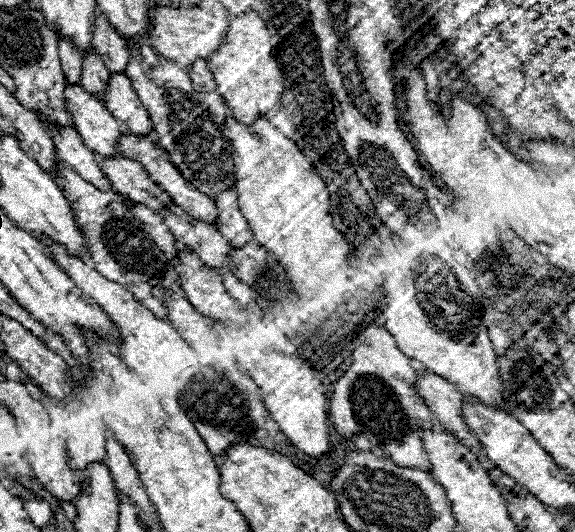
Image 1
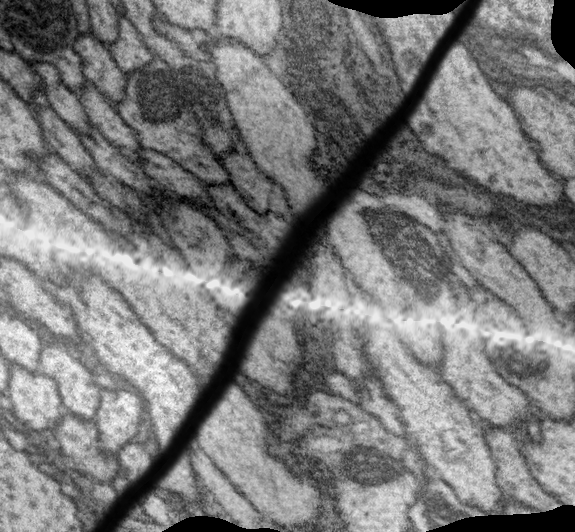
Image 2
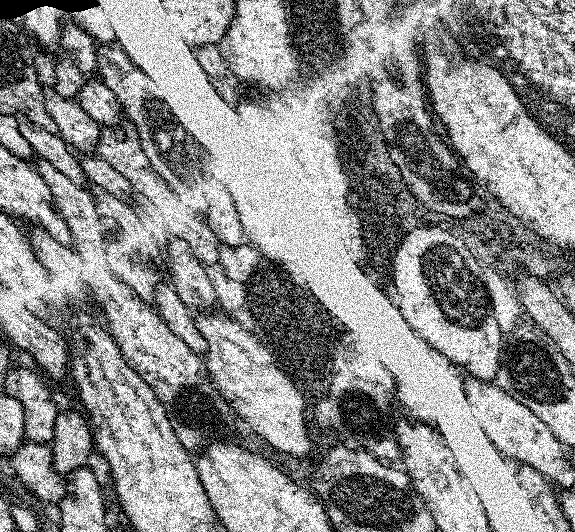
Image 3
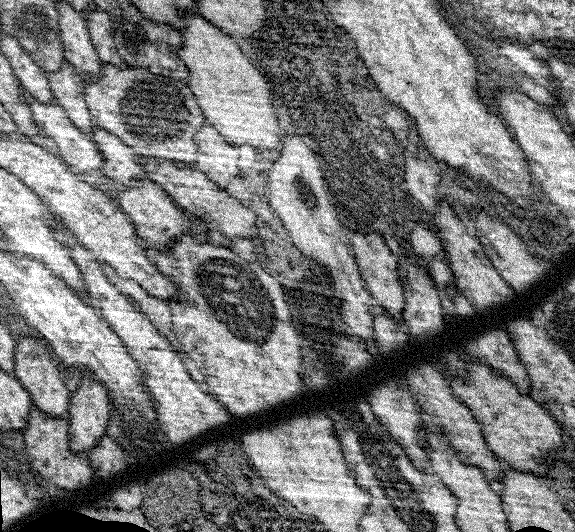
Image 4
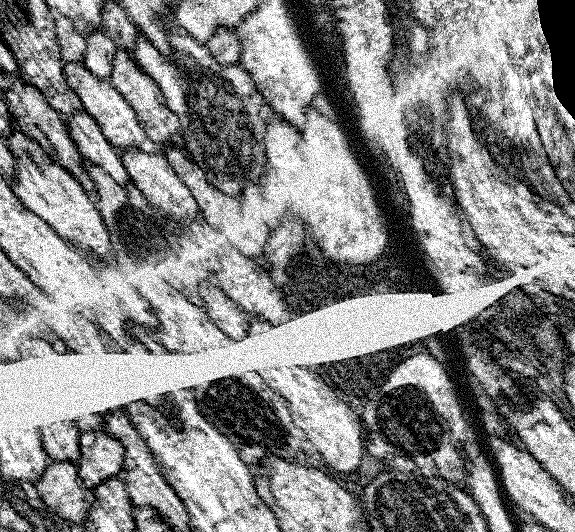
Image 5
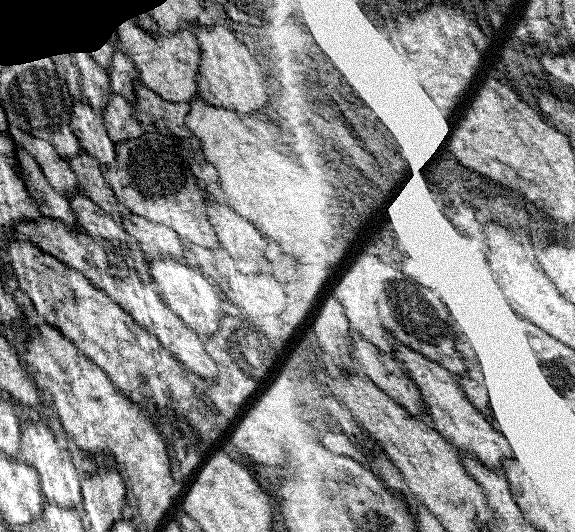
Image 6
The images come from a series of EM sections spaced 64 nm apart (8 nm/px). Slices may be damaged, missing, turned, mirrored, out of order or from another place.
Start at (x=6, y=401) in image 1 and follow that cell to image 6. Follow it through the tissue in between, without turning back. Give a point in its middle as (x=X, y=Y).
(x=62, y=483)

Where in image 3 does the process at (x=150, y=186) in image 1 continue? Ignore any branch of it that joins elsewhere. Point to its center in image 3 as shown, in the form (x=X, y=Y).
(x=105, y=176)

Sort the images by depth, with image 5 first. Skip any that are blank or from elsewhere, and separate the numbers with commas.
5, 1, 3, 2, 6, 4

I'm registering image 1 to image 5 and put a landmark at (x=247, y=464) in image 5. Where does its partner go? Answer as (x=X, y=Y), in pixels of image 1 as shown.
(x=220, y=466)

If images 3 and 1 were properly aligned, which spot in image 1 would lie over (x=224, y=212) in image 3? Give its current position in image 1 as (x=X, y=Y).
(x=227, y=208)

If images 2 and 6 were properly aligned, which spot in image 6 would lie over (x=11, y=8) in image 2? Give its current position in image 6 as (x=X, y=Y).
(x=11, y=93)

